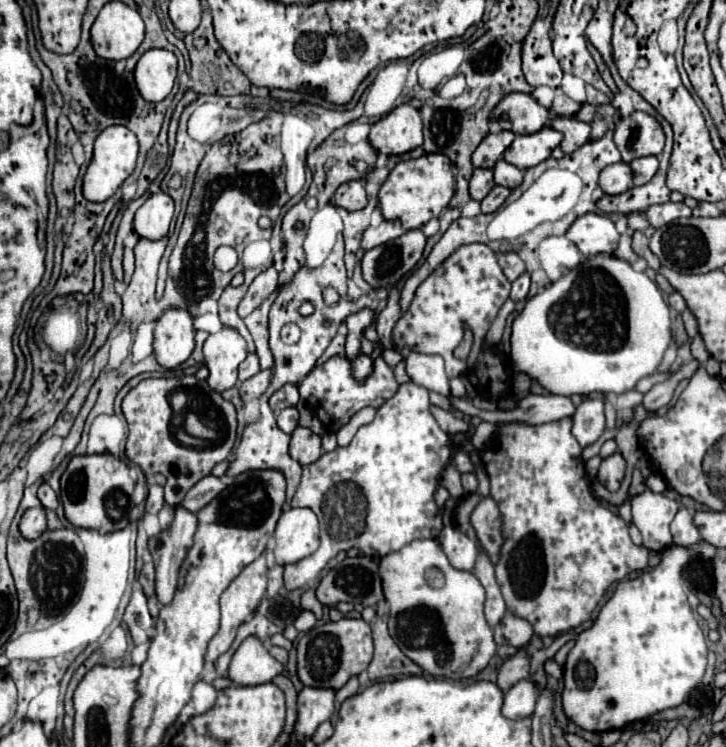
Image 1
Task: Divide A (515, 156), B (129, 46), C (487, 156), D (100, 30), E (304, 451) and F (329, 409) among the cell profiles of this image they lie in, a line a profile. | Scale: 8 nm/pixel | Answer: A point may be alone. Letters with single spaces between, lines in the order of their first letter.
A
B D
C
E
F

